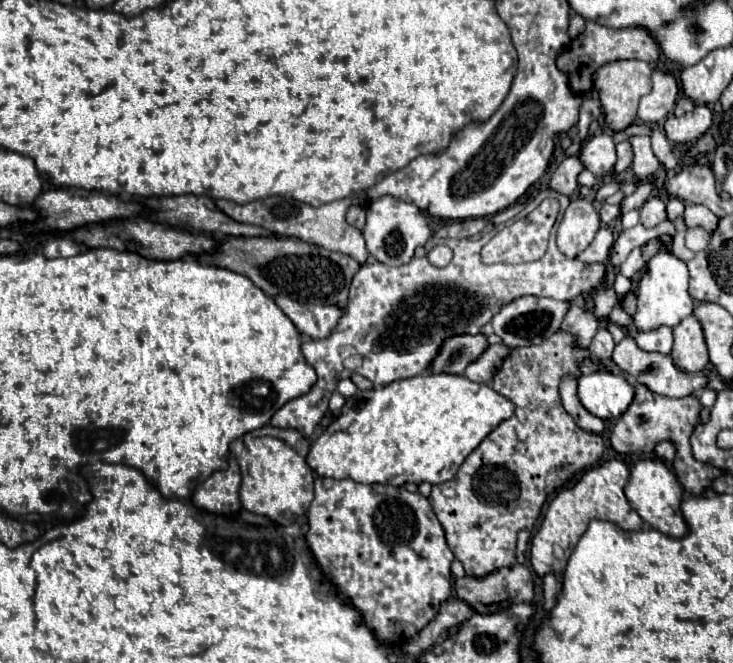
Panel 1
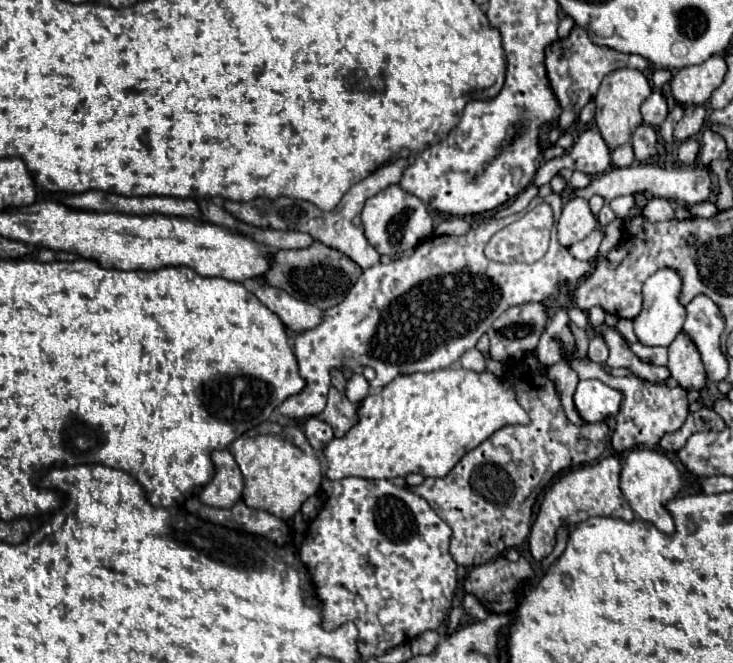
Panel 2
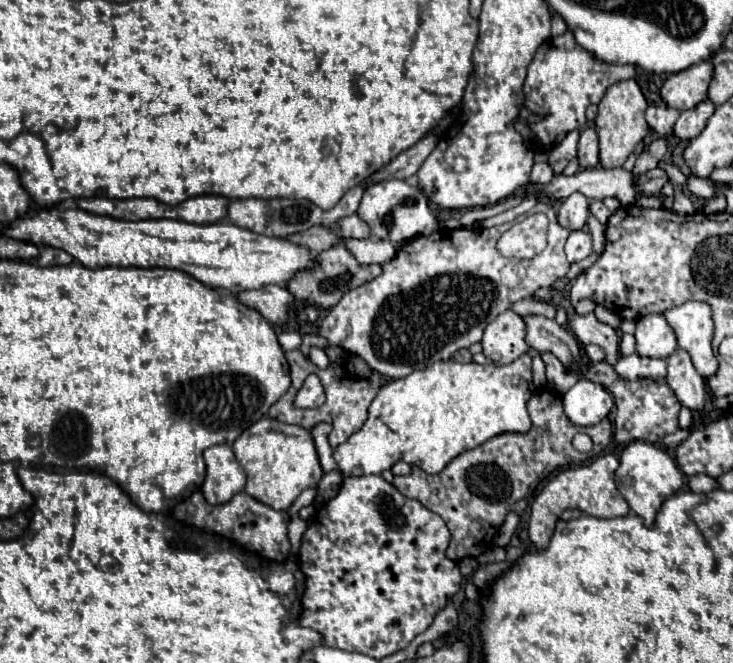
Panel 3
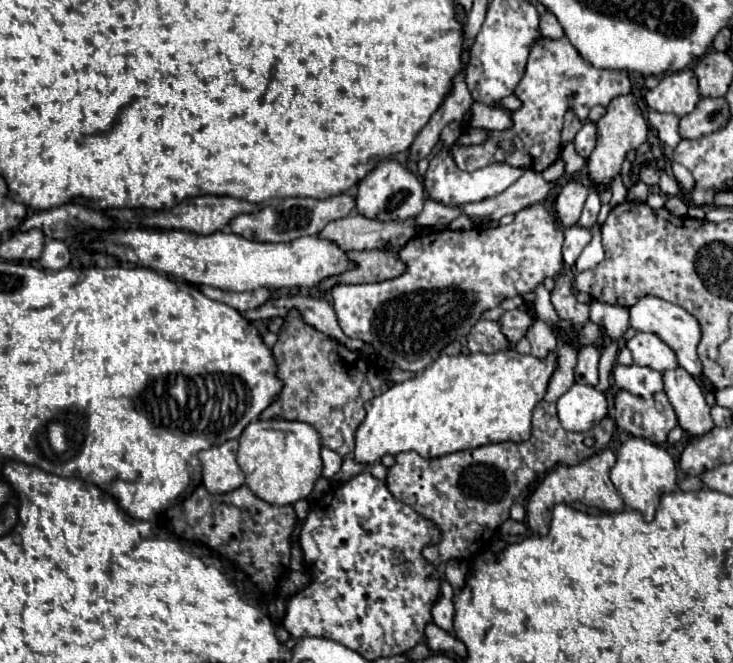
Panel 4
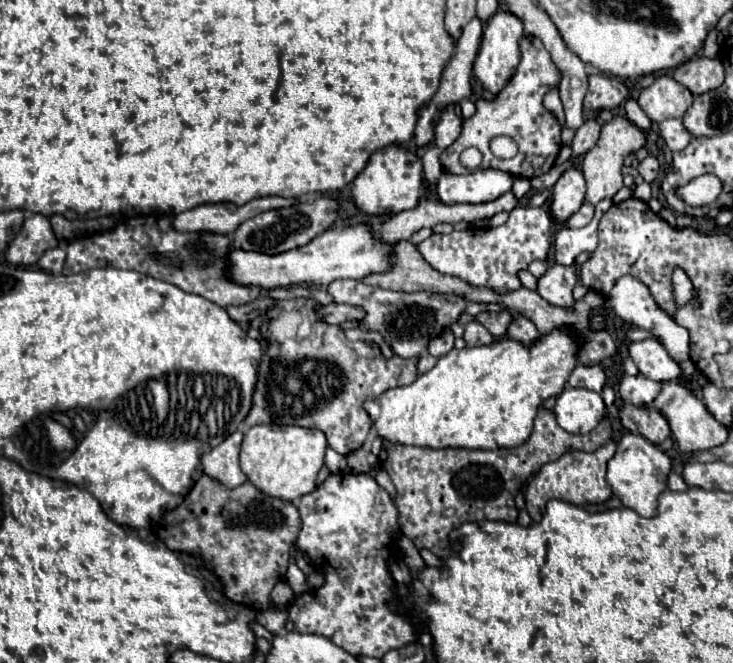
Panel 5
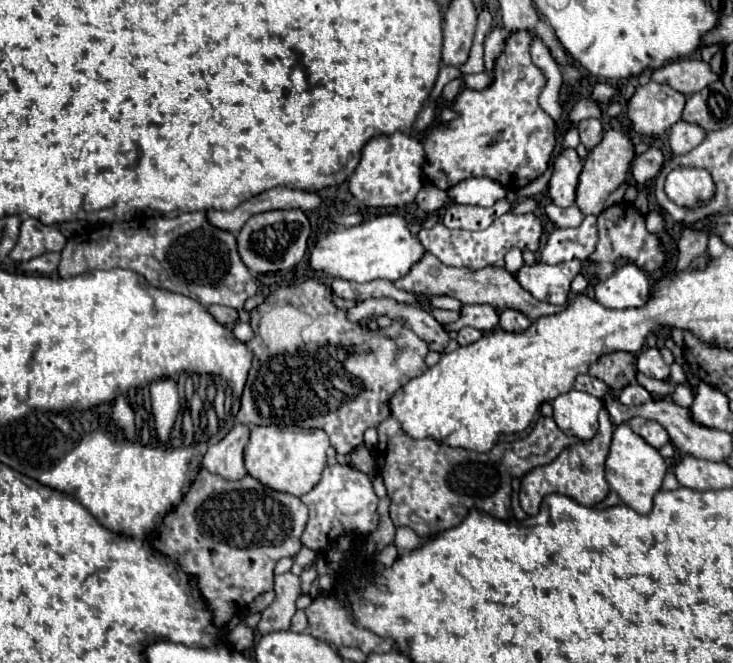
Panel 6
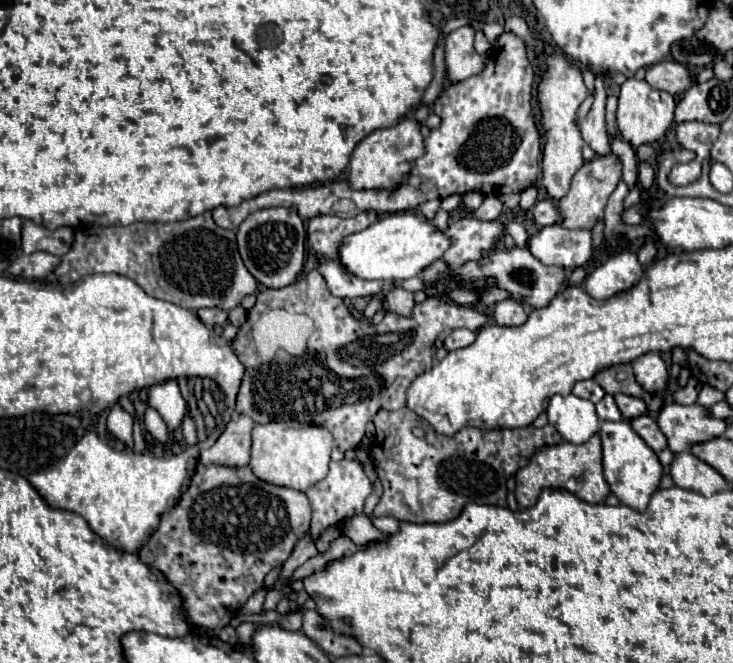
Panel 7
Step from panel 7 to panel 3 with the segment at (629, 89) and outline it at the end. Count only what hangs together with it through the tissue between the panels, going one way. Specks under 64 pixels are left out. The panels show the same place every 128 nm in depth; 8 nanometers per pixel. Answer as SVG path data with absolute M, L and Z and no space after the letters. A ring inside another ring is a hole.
M710 62L694 64L684 72L668 76L660 88L660 98L662 102L666 102L666 106L684 112L706 100L710 80L712 80L712 64Z

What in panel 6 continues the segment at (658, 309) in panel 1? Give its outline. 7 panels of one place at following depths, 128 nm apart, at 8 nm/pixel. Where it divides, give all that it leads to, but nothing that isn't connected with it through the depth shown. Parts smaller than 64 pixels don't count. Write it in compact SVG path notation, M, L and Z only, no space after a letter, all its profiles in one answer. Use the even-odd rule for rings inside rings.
M644 348L642 352L638 352L636 368L644 376L656 378L656 380L666 380L670 376L670 366L662 360L662 354L658 352L658 348Z

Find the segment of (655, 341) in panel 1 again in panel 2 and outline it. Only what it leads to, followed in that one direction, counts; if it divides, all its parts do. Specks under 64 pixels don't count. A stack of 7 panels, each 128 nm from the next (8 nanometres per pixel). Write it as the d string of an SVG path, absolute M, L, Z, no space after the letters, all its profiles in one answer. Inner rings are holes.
M640 342L632 344L630 348L644 362L650 362L650 364L656 364L656 366L666 366L668 364L668 354L666 354L668 350L666 348L650 348L650 346L644 346Z

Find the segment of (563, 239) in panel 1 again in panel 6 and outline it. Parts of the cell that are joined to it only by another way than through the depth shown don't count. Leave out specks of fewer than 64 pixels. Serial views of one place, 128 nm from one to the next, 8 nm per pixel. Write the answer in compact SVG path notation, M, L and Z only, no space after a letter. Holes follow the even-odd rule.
M564 148L556 154L552 164L552 178L548 182L548 194L556 206L566 208L574 204L580 172L582 160L574 148Z

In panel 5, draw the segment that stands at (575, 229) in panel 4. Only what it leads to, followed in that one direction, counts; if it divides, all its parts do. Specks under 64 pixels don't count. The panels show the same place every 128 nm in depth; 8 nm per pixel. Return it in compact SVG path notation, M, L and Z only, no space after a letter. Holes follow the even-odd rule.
M602 200L594 206L594 218L578 230L562 228L554 236L554 262L556 264L572 264L580 252L594 252L598 244L598 222L612 206L612 200Z

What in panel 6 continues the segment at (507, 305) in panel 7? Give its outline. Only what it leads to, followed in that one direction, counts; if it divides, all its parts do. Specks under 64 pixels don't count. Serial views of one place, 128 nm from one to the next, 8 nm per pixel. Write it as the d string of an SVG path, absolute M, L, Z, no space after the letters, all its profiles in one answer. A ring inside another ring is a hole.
M506 308L500 312L500 328L502 330L508 330L508 332L524 332L528 326L532 324L532 320L528 316L524 316L522 312L518 310L512 310L512 308Z

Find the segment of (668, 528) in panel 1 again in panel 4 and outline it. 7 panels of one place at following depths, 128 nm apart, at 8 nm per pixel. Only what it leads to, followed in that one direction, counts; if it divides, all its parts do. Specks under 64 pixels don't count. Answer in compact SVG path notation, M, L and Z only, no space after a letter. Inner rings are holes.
M632 436L618 450L616 464L610 470L610 480L616 486L618 494L622 496L624 504L628 508L640 512L650 522L650 520L654 520L656 506L658 506L662 494L672 492L676 488L676 464L674 464L672 456L658 444Z

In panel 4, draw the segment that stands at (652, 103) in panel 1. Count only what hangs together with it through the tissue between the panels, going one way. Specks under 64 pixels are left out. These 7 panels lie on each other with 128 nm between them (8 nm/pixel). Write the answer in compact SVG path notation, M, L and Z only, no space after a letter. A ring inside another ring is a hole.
M650 112L648 122L658 130L658 138L668 148L676 148L676 144L682 140L678 134L678 116L676 114L660 114L660 112Z

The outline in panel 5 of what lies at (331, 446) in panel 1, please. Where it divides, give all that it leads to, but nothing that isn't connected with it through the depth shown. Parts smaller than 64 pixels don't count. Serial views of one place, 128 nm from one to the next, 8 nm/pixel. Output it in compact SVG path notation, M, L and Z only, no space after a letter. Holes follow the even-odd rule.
M554 328L530 346L500 338L488 346L452 348L416 382L392 388L364 406L378 436L390 442L428 448L514 448L528 440L542 402L564 390L578 350L580 338L572 328Z

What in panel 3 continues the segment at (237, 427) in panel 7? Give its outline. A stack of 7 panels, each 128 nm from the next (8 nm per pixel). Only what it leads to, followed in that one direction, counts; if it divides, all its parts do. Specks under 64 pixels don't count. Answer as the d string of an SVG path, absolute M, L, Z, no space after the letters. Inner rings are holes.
M218 444L204 450L204 462L206 480L202 484L202 492L210 504L224 504L234 494L242 492L246 474L228 444Z

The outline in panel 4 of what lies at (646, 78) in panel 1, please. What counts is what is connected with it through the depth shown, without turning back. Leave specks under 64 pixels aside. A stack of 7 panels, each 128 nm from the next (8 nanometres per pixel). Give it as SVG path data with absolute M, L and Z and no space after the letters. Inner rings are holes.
M628 94L628 96L618 96L616 100L612 100L610 106L608 106L606 116L602 116L596 126L598 126L598 144L592 150L592 154L588 156L586 170L588 170L590 182L594 184L598 196L600 196L600 202L602 204L608 204L610 202L610 196L612 196L610 184L618 176L618 172L622 168L622 162L626 160L628 150L630 148L638 148L638 146L642 146L646 142L648 124L646 124L646 120L640 114L634 96Z

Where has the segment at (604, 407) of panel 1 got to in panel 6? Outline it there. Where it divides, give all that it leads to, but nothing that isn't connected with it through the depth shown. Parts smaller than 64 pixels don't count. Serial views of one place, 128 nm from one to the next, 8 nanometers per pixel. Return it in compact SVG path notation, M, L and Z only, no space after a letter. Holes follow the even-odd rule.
M570 390L560 394L554 402L554 420L562 432L580 440L590 440L598 432L598 412L602 402L586 392Z

